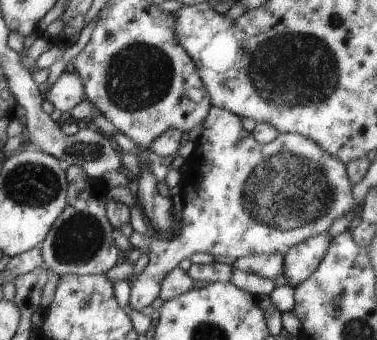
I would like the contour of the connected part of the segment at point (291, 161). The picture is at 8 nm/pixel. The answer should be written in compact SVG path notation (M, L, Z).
M211 106L205 121L203 121L203 130L200 137L195 141L194 150L192 154L188 157L186 162L186 167L183 169L182 177L184 185L182 186L181 196L183 199L183 210L181 212L180 220L181 225L177 226L176 234L165 237L164 239L155 239L150 237L145 237L141 233L132 233L131 241L135 247L141 247L139 250L141 252L148 252L149 262L147 267L139 274L134 282L130 284L130 301L129 306L131 309L140 312L143 307L153 303L157 297L160 297L159 292L161 291L161 281L163 277L173 271L180 261L185 258L190 258L195 252L203 253L213 253L213 255L227 255L227 257L233 257L233 259L241 259L242 257L247 257L253 254L269 254L269 255L287 255L287 251L291 247L295 247L297 243L303 243L307 241L310 237L317 237L317 235L323 235L325 231L329 231L333 221L353 211L357 203L353 198L353 193L351 193L352 183L350 177L347 173L346 164L344 164L340 159L333 157L328 154L322 147L319 147L318 143L315 143L313 139L309 139L301 134L279 134L273 141L268 144L259 143L254 137L252 132L247 131L243 127L242 121L244 118L227 111L227 109L221 109L220 107Z

